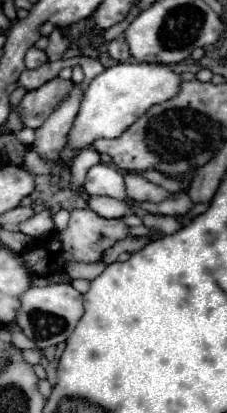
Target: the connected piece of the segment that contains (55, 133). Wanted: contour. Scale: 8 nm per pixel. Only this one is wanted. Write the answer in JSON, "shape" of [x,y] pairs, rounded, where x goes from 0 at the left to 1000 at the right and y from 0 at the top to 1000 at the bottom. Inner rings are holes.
{"shape":[[[330,206],[313,230],[286,245],[269,245],[260,264],[225,274],[225,283],[198,293],[198,303],[154,312],[145,356],[189,390],[207,390],[207,395],[260,390],[260,375],[295,351],[313,293],[348,274],[348,254],[357,254],[357,215],[348,215],[348,206]]]}

